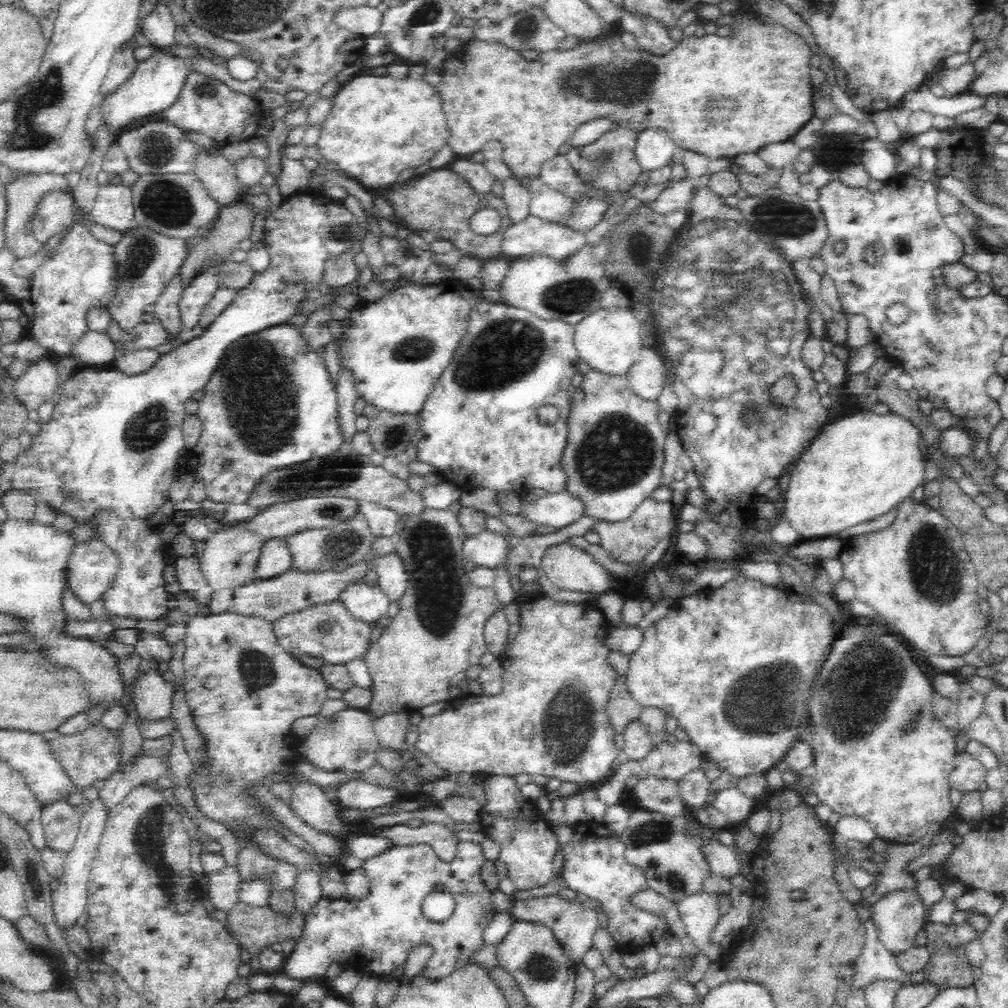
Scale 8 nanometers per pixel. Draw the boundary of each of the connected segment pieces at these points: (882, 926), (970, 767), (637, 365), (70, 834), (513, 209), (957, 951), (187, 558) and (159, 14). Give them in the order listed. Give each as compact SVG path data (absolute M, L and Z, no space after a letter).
M894 888L871 904L871 920L880 943L894 955L914 945L916 931L924 925L924 904L916 888Z
M960 752L955 756L955 765L949 774L949 785L962 792L984 788L986 767L974 756Z
M643 348L640 357L626 373L629 385L637 396L643 400L657 401L663 386L669 381L669 372L656 350Z
M58 801L41 808L40 826L43 828L48 850L67 855L79 834L81 815L66 801Z
M505 176L498 179L503 188L503 198L507 215L512 225L524 222L529 213L528 191L513 176Z
M934 922L926 924L926 948L931 957L923 972L925 980L931 982L938 991L950 987L968 988L968 986L973 986L975 981L972 971L973 966L965 954L965 944L957 938L955 928L955 924L952 924L952 926Z
M196 552L189 555L175 555L174 562L180 588L191 593L196 602L210 604L215 590L205 583L200 574L199 557Z
M162 2L155 12L142 21L142 34L154 49L166 52L176 43L176 22L168 7Z

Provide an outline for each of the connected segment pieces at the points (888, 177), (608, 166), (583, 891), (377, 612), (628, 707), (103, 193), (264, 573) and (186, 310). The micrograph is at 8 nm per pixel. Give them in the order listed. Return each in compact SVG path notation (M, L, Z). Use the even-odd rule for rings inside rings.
M879 139L865 140L862 165L872 180L889 183L889 181L897 179L895 158L896 155L890 153Z
M618 126L604 133L596 142L580 150L571 148L563 154L571 167L582 176L592 176L596 184L605 189L624 189L631 185L636 177L642 172L637 158L635 146L638 140L638 132L626 127Z
M588 820L574 824L558 822L553 829L562 857L561 878L564 887L576 891L581 898L596 902L597 906L604 910L608 917L608 932L617 942L618 949L637 951L670 936L662 920L630 903L630 896L646 888L647 883L642 869L628 864L625 859L626 845L621 835L610 832L603 822Z
M364 580L347 584L338 591L337 601L341 602L352 616L371 625L387 615L386 610L391 602L374 583Z
M618 675L609 688L604 714L616 735L621 734L628 722L639 718L642 705L629 694L625 684L625 676Z
M108 182L99 185L97 193L92 210L96 222L120 232L133 226L135 220L130 187Z
M283 538L268 539L260 550L251 581L270 580L290 569L291 558Z
M206 270L188 284L179 300L179 313L186 329L193 330L199 326L204 308L218 290L213 270Z

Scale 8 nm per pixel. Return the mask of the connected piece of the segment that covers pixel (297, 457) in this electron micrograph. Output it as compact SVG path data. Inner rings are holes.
M285 322L264 330L252 333L251 335L241 336L236 340L224 354L218 368L212 373L209 381L205 386L205 394L200 400L197 416L203 425L202 433L198 443L188 450L186 455L187 464L178 471L182 474L192 474L195 481L202 482L205 487L206 498L215 502L228 502L232 504L248 503L252 494L260 484L265 482L265 479L272 471L287 470L297 465L308 464L314 459L322 459L332 456L344 442L340 435L340 427L338 427L338 412L337 412L337 393L335 384L331 381L328 371L326 370L320 354L305 350L301 340L299 340L299 332L296 327L286 324Z

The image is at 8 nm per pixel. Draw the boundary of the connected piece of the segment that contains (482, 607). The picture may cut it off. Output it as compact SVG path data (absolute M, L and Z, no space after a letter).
M424 506L422 512L407 517L402 524L402 530L397 532L393 536L393 543L395 553L400 557L403 562L403 567L406 573L406 588L402 593L402 596L398 598L398 612L396 616L390 618L390 624L384 627L382 632L380 632L380 637L369 646L368 650L365 652L363 657L365 664L369 668L369 673L374 681L372 690L372 702L366 710L372 712L373 716L380 716L383 712L400 710L400 709L410 709L418 711L423 706L428 706L429 704L434 704L434 702L445 702L447 703L450 699L450 680L457 673L464 672L469 666L479 665L480 658L486 654L488 651L488 645L485 641L484 628L488 620L492 616L498 614L498 612L504 610L506 603L502 599L496 596L496 593L490 588L480 588L476 586L469 578L467 573L463 570L463 556L461 555L462 540L466 538L467 534L463 530L462 523L460 523L460 517L458 513L454 512L452 508L430 508Z

